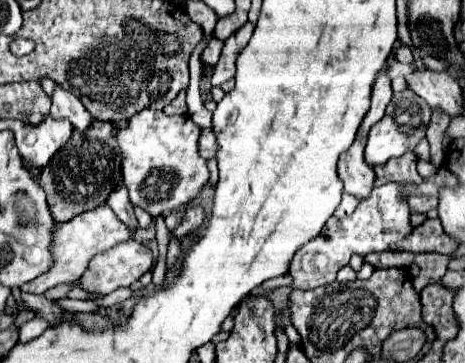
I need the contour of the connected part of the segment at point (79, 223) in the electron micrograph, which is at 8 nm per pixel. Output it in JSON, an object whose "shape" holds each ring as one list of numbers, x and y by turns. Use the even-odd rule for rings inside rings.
{"shape":[[102,202,96,208,86,210,86,212,78,214,76,218,72,218,70,222,62,224,62,230,58,230,58,234,54,234,54,266,46,274,40,274,34,282,20,286,20,290,30,292,30,294,42,294,42,292,50,290,52,286,74,282,86,272,92,256,102,254,130,238,132,238,132,230,116,218,116,214,110,210,110,206,106,202]]}

